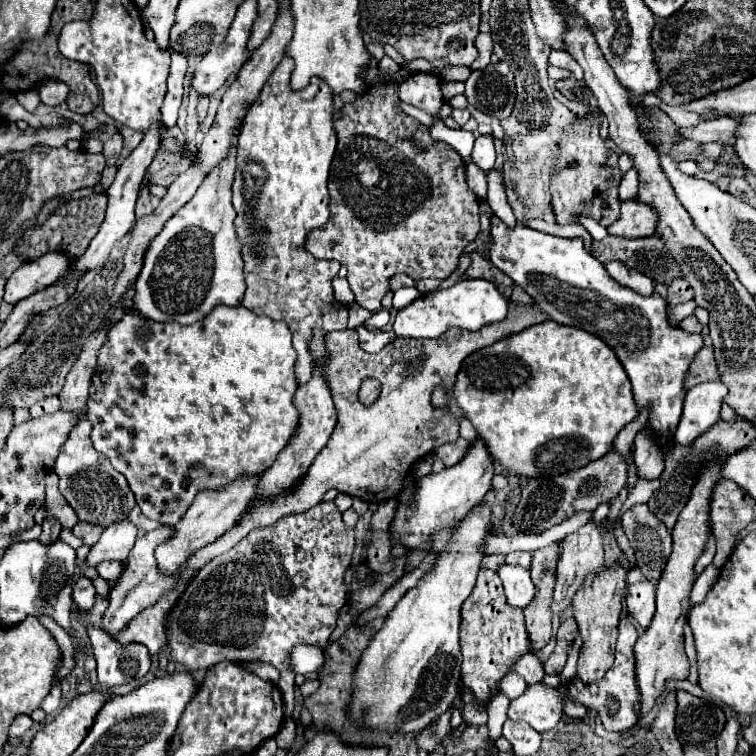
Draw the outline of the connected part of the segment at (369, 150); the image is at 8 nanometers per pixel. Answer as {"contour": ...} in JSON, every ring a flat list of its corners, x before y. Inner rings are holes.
{"contour":[[402,67,398,73,386,77,382,83,376,83,374,87,370,87,370,91,366,95,362,95,360,99,356,99,354,103,346,103,342,109,342,117,336,119,334,127,338,133,338,149,332,161,332,169,330,169,330,181,328,181,328,191,330,191,330,219,326,221,326,225,310,231,310,235,306,237,306,249,318,257,318,259,332,259,338,261,340,265,344,265,348,269,348,283,352,287,354,299,360,307,368,309,368,311,376,311,380,309,380,301,382,297,388,293,388,279,396,273,406,273,412,279,424,279,424,277,438,277,438,279,446,279,458,265,458,259,464,251,464,247,476,239,478,231,480,231,480,223,478,223,478,213,480,213,480,205,478,205,478,195,474,191,468,189,466,185,466,165,462,163,462,157,458,157,458,153,442,143,430,137,428,129,418,123,416,119,408,117,402,113,400,109,400,99,398,99,398,85,410,75,410,71,406,67]]}

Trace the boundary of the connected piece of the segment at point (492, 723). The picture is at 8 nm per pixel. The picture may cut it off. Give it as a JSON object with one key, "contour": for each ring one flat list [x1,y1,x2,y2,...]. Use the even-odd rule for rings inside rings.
{"contour":[[498,693,487,704,489,737,496,741,502,735,502,727,507,720,507,710,510,700,502,693]]}

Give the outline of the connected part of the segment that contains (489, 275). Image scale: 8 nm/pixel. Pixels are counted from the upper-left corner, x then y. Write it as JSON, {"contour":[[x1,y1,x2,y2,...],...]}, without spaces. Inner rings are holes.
{"contour":[[474,253,474,257,472,257,472,265,466,271,466,279,486,279,486,281,492,281,492,283,504,285,504,287,514,285,514,281,506,273,498,271,488,259,480,257,478,253]]}

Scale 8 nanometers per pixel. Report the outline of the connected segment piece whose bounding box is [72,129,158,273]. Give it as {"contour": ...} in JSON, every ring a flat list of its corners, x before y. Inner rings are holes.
{"contour":[[150,129,150,131,144,135,142,143,140,143,140,145,122,161,122,165,118,167,116,179,114,179,114,183,112,183,112,185,108,187,108,191,106,191,106,195,108,195,106,219,104,219,98,235,90,241,86,253,76,259,76,263,74,263,74,267,72,267,76,273,86,273,86,271,94,271,94,269,102,267,102,265,106,263,108,255,110,255,110,249,130,231,130,227,132,227,132,223,134,223,134,205,136,205,138,189,140,189,140,185,142,185,142,181,144,181,144,175,146,175,146,171,148,171,154,155,156,155,156,151,158,151,158,131,156,131,156,129]]}

